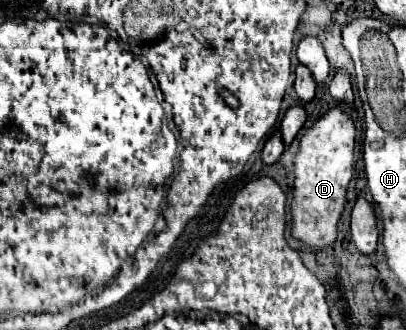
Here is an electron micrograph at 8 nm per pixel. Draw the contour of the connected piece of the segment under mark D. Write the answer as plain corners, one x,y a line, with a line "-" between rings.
339,109
323,115
303,137
295,157
295,197
291,201
293,235
311,247
331,245
337,237
337,223
345,207
347,185
353,177
353,121

